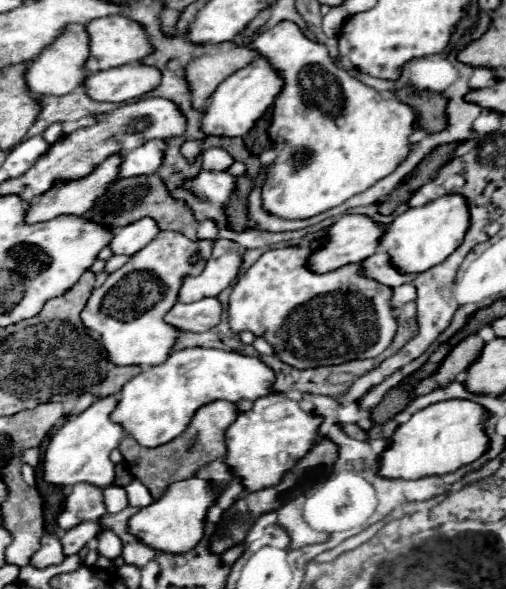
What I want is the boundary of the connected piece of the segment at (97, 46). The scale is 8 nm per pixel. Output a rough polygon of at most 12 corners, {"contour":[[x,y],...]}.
{"contour":[[126,16],[96,18],[88,72],[152,54],[146,28]]}

